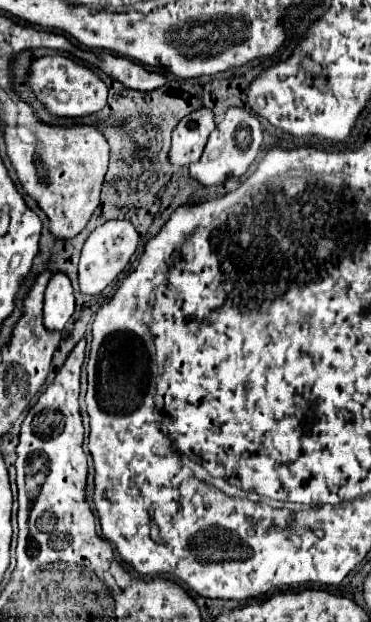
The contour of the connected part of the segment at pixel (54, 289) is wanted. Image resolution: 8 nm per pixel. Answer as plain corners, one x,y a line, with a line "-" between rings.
53,273
45,289
43,323
47,329
63,329
75,309
73,287
65,273

